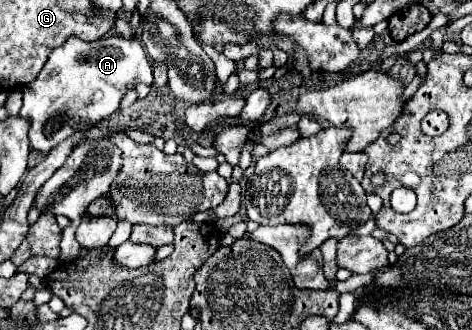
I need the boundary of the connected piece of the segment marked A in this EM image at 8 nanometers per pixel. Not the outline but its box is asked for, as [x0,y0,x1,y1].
[21,37,153,155]

